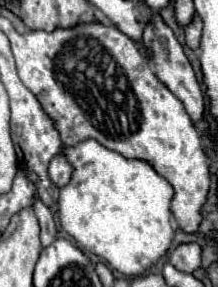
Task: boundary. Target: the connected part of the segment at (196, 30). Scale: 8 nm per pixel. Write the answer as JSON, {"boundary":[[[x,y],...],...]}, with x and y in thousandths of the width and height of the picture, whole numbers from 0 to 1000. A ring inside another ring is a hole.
{"boundary":[[[890,59],[881,87],[862,87],[862,101],[844,108],[853,115],[853,157],[899,178],[908,157],[917,157],[917,122],[927,122],[927,80],[917,80],[917,59]]]}

